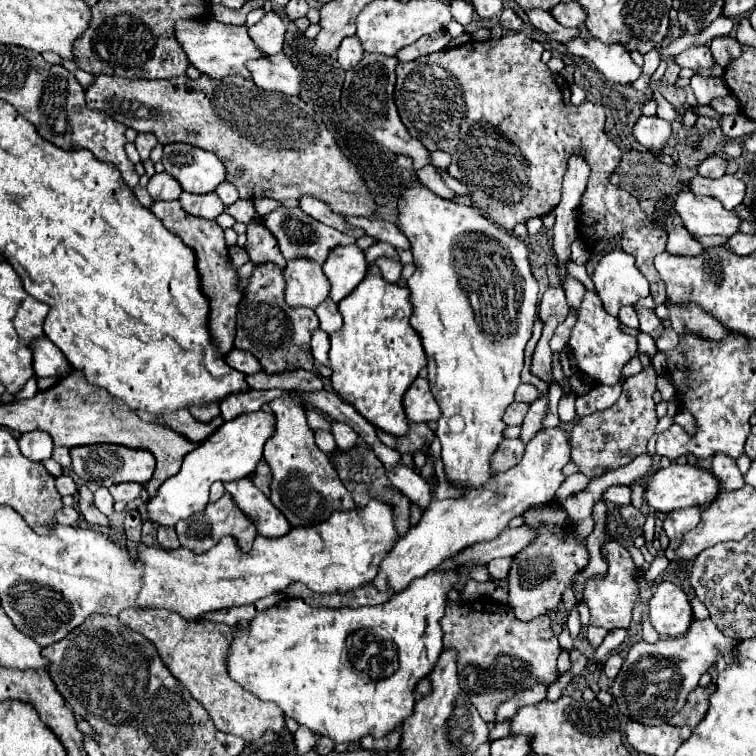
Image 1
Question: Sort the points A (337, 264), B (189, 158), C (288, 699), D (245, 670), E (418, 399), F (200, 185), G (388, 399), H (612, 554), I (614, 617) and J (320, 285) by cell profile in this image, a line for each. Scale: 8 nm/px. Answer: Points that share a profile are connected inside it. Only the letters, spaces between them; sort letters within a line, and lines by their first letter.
A
B F
C D
E
G
H I
J

